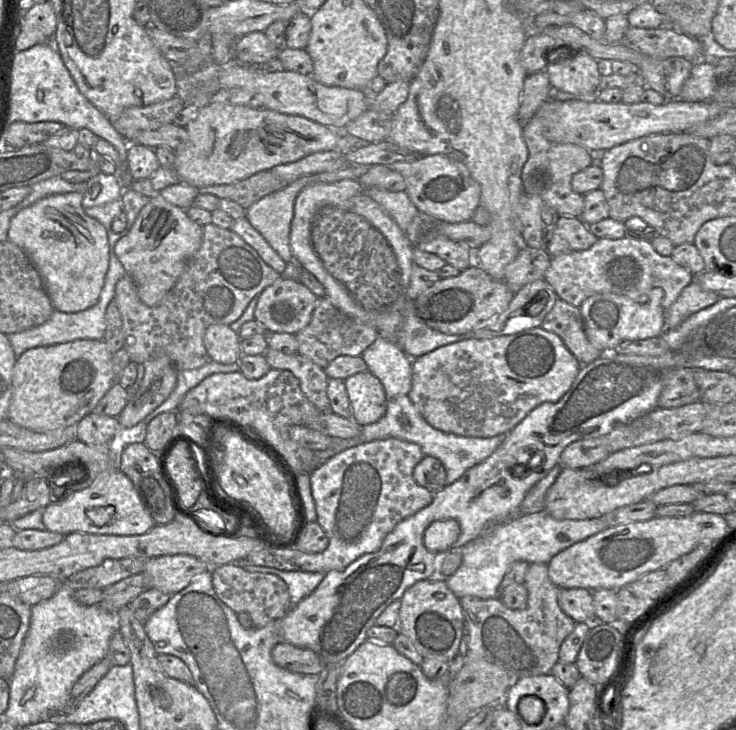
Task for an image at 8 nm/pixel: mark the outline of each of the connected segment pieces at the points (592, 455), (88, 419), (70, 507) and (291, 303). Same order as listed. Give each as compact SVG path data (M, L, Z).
M603 437L586 438L568 445L560 455L559 464L563 468L588 468L610 454Z
M91 412L77 422L75 438L89 445L106 444L117 429L117 417Z
M111 470L111 471L105 471L100 473L94 481L91 483L90 486L75 491L70 495L66 495L63 499L59 501L52 501L52 503L48 504L45 508L42 509L42 522L46 528L46 530L51 531L51 532L56 532L60 533L62 535L68 535L74 532L79 532L79 533L88 533L88 534L99 534L99 535L126 535L126 536L131 536L131 535L142 535L148 532L150 529L152 529L155 526L155 522L151 518L151 516L148 514L148 512L145 510L143 507L139 496L134 488L133 483L131 480L120 470Z
M282 276L264 288L257 298L254 319L265 327L267 333L292 333L294 335L307 326L318 299L299 280Z

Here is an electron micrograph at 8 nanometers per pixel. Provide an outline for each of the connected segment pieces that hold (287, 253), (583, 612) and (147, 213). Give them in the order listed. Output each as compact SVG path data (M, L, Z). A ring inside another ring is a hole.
M349 165L333 172L306 175L288 184L283 189L270 193L246 209L245 218L264 237L268 244L287 263L294 260L290 247L290 226L294 214L294 201L298 193L306 186L316 183L334 183L346 178L358 179L372 165Z
M557 588L557 600L561 610L575 623L595 622L592 591Z
M155 194L141 209L132 227L114 247L117 259L136 287L140 300L155 307L174 287L188 260L199 249L203 227L192 221L186 211Z

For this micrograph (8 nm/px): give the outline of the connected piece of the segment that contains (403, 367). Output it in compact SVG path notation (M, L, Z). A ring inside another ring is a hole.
M378 335L360 356L367 365L367 371L374 374L384 387L387 402L386 412L378 421L361 426L360 433L356 437L349 439L333 438L328 449L314 450L314 462L310 465L310 471L349 447L374 440L397 438L417 444L424 456L437 458L445 469L446 485L449 485L458 480L468 469L483 462L509 436L509 432L505 432L488 438L465 437L443 432L431 426L408 396L412 383L412 359L403 352L395 341Z

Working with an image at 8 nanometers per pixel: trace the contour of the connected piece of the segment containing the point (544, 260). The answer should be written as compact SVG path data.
M521 246L516 258L505 268L504 281L517 293L526 284L542 279L550 260L546 249Z

